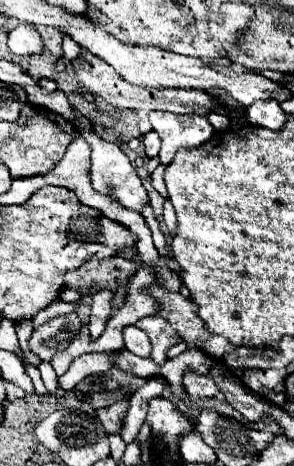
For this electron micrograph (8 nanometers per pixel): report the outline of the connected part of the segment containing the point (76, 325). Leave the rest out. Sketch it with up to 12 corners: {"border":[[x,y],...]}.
{"border":[[76,312],[56,316],[30,338],[30,350],[52,360],[80,332]]}

